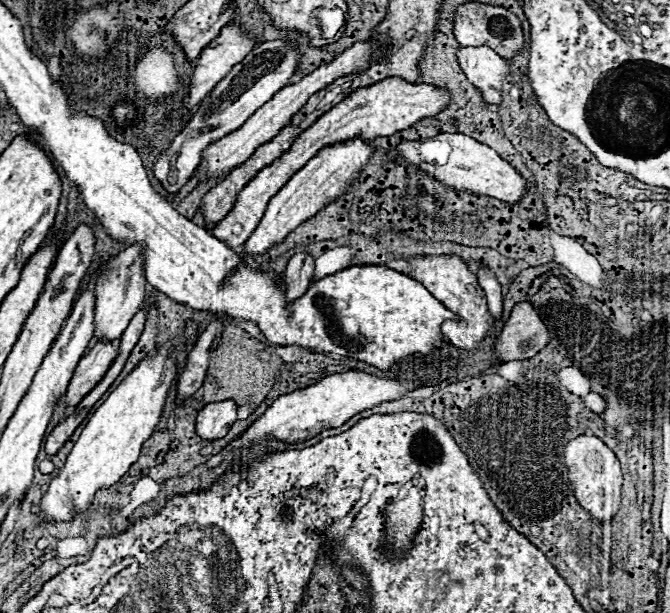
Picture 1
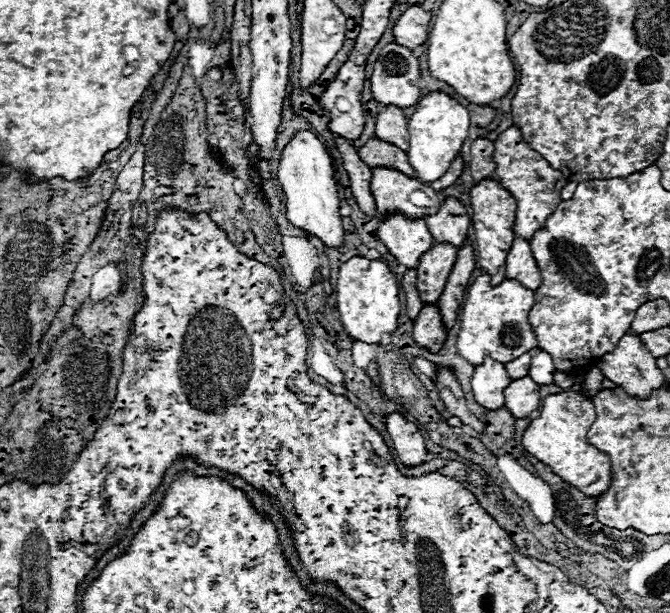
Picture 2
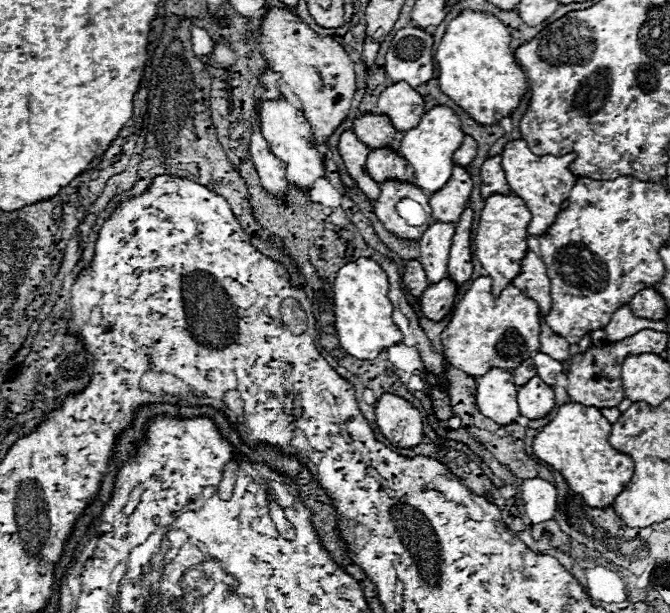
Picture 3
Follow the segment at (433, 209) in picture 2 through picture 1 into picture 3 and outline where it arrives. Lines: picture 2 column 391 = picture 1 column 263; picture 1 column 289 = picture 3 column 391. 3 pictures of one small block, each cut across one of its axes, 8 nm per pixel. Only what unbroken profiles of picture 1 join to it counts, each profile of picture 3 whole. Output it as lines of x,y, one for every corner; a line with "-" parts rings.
382,148
382,150
370,150
366,160
368,176
382,184
384,180
396,180
396,182
408,182
414,184
414,170
412,166
394,150

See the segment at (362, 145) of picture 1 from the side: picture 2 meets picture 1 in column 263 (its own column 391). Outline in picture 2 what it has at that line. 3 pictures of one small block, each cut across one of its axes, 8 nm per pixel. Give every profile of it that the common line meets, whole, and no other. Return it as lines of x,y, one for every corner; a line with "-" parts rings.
393,214
386,222
380,222
378,238
406,270
414,270
422,254
434,246
424,218
410,220
401,214

